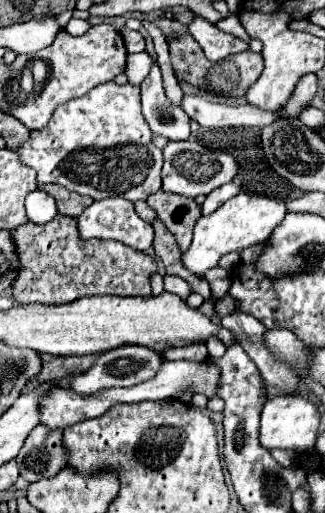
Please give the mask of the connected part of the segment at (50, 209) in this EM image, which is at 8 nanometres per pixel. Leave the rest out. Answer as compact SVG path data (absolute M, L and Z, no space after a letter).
M33 190L31 196L27 196L25 208L27 208L29 220L35 222L35 224L45 224L45 222L49 222L53 216L57 216L55 200L53 200L49 194L41 192L41 190Z

